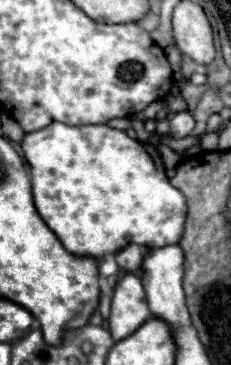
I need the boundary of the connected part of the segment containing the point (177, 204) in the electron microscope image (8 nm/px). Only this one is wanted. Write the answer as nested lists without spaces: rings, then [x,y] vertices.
[[[53,122],[41,130],[25,134],[21,148],[31,164],[31,184],[37,212],[71,254],[95,256],[101,260],[105,254],[119,252],[129,242],[139,246],[167,246],[179,242],[187,216],[187,204],[185,196],[169,184],[157,146],[133,140],[123,130],[101,124],[69,126]]]

